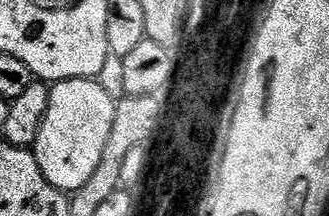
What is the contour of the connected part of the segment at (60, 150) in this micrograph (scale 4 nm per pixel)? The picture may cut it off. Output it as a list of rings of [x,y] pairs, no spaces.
[[[77,77],[67,81],[53,82],[48,111],[44,123],[40,123],[40,135],[32,147],[44,179],[52,187],[73,195],[88,179],[92,179],[100,159],[104,159],[104,147],[108,144],[108,135],[112,135],[112,119],[116,100],[96,79]]]

